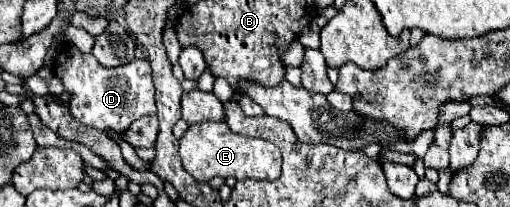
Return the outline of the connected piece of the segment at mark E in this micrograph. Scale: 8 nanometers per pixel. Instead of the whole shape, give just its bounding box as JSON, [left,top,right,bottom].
[179,121,281,183]

